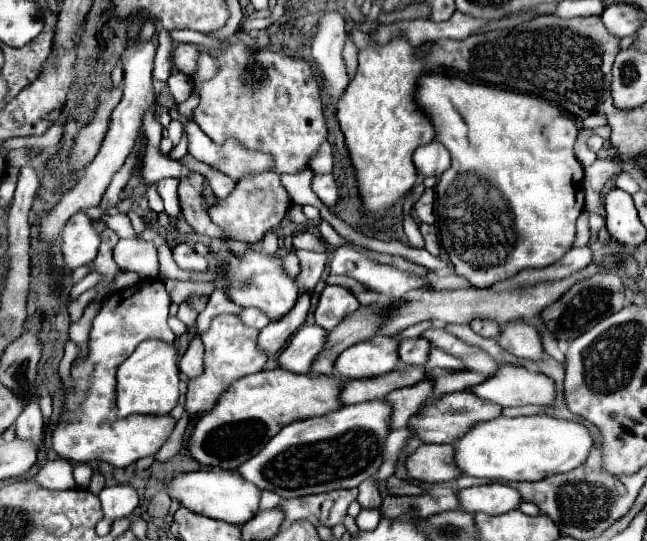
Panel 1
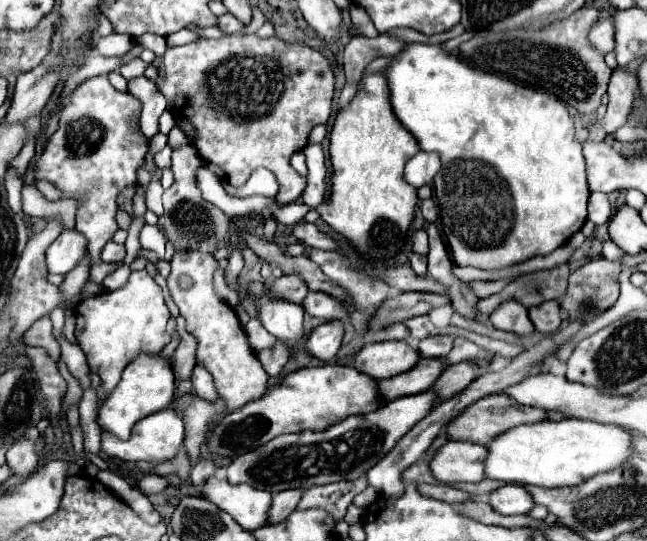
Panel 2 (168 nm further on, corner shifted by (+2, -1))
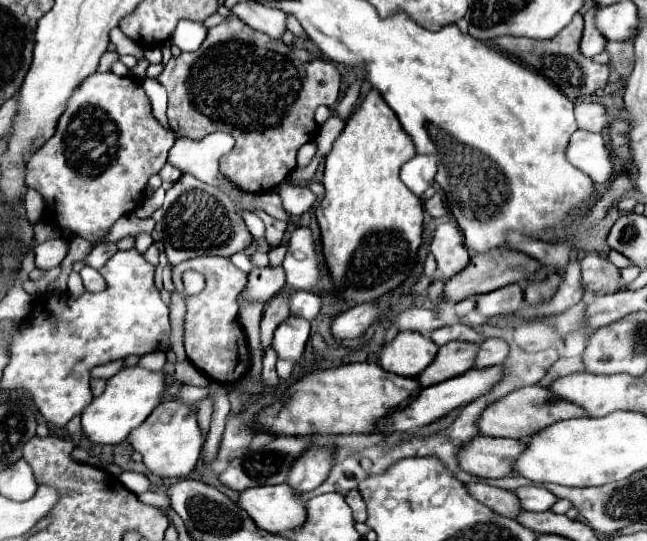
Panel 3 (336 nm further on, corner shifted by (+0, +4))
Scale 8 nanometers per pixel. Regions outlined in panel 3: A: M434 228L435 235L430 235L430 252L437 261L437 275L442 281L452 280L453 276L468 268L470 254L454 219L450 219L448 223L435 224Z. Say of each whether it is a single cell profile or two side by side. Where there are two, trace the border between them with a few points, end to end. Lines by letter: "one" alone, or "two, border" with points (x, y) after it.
A: one

